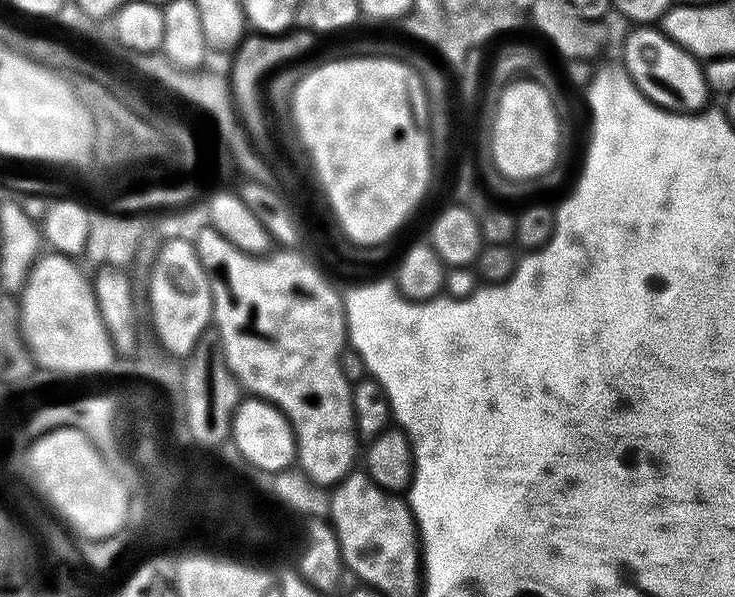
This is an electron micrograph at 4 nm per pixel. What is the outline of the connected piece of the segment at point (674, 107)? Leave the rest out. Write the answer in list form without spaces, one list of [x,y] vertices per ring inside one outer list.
[[[636,26],[624,40],[622,67],[635,82],[640,93],[654,104],[673,112],[700,110],[710,99],[708,83],[704,80],[701,61],[684,48],[680,48],[670,37],[656,26]]]

